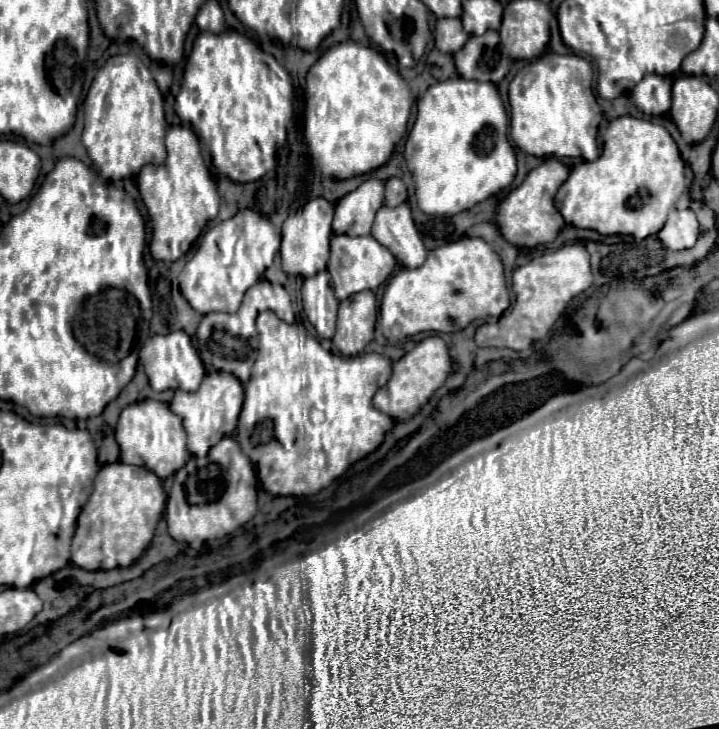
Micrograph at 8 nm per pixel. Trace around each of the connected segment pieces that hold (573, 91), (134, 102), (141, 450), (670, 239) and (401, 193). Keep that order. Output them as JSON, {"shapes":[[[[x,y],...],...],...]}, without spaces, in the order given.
{"shapes":[[[[544,53],[516,73],[510,81],[508,98],[511,109],[509,136],[524,153],[536,157],[552,154],[558,159],[596,159],[596,135],[603,114],[592,93],[592,67],[588,59]]],[[[134,53],[114,55],[104,63],[90,85],[83,107],[82,143],[102,178],[116,181],[138,175],[148,163],[164,163],[167,156],[164,144],[167,123],[163,95],[150,68]]],[[[144,399],[122,409],[116,425],[116,441],[120,445],[120,461],[126,465],[140,465],[156,473],[160,479],[170,477],[188,461],[186,431],[180,417],[174,415],[168,403]]],[[[672,209],[668,215],[666,225],[662,227],[662,231],[658,233],[660,241],[674,251],[680,249],[688,249],[696,243],[698,239],[698,219],[696,213],[692,209]]],[[[398,177],[388,179],[386,181],[386,205],[396,207],[404,201],[406,201],[406,185],[402,183],[402,179],[398,179]]]]}

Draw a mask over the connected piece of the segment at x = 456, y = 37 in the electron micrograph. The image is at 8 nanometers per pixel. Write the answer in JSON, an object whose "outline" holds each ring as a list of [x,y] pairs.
{"outline":[[[438,19],[434,29],[436,49],[442,53],[456,53],[468,39],[468,33],[462,29],[460,19]]]}

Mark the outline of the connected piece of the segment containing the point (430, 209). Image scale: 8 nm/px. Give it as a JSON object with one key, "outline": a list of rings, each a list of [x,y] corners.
{"outline":[[[450,79],[432,85],[418,101],[418,115],[408,135],[408,147],[416,149],[412,177],[416,183],[418,207],[426,215],[456,215],[472,209],[476,203],[482,203],[490,195],[508,187],[516,175],[516,155],[508,143],[508,115],[494,83]]]}

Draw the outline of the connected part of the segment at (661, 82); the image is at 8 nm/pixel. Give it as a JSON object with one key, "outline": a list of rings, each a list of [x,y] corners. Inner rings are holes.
{"outline":[[[646,75],[630,93],[632,103],[646,115],[662,115],[670,109],[672,79],[662,75]]]}

